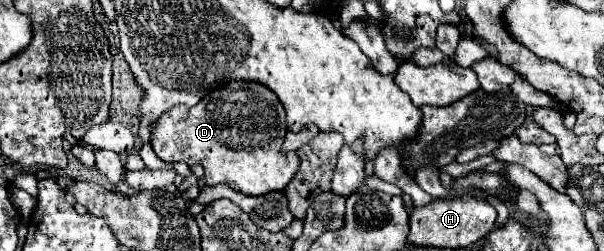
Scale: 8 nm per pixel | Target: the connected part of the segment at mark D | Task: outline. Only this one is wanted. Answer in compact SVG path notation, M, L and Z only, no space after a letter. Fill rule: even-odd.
M231 81L211 91L211 95L205 95L195 107L175 105L171 111L163 113L153 131L151 147L157 153L157 157L167 163L183 161L187 165L193 165L193 163L203 165L205 183L209 187L217 183L225 183L243 195L257 197L257 195L267 195L271 191L283 191L299 169L297 153L281 151L285 133L287 133L285 109L271 89L263 87L261 83Z

